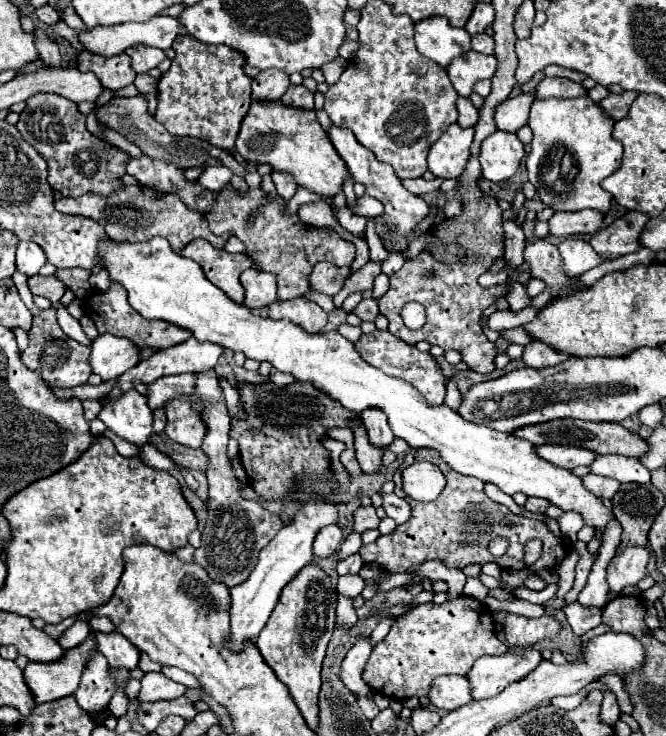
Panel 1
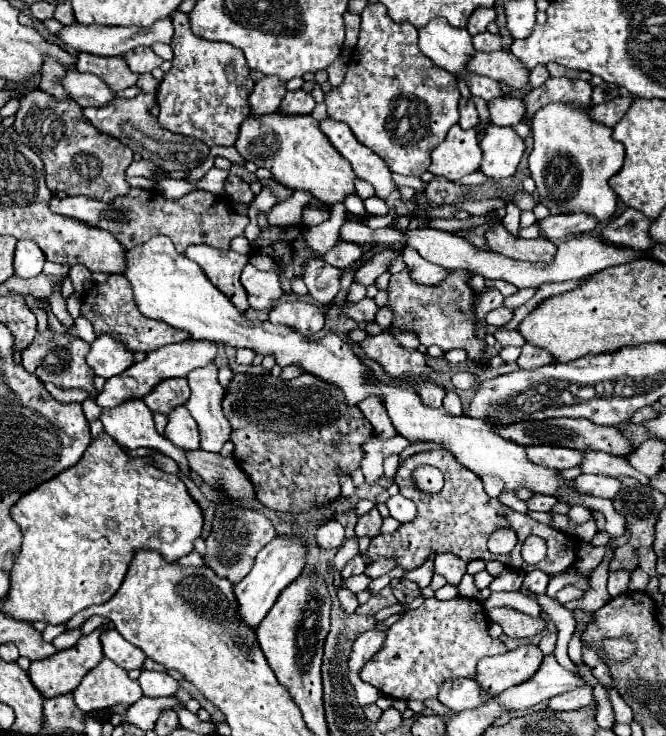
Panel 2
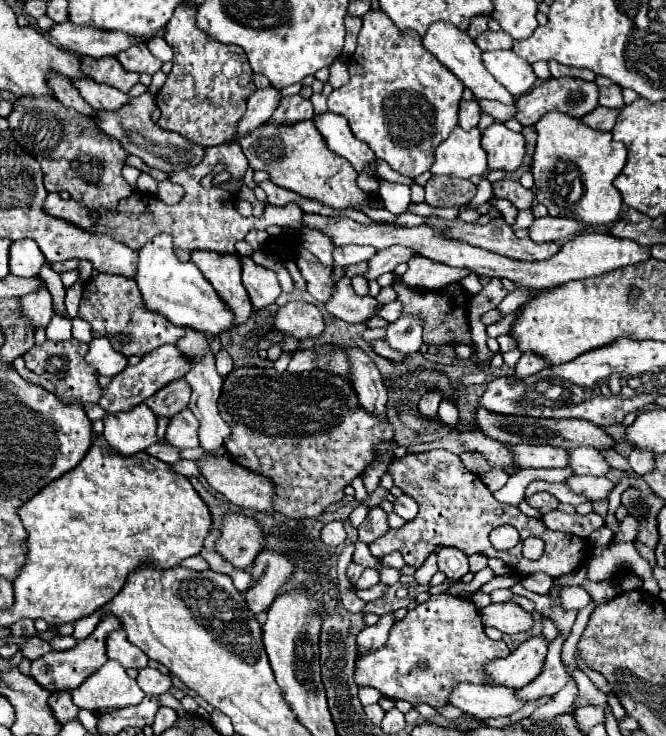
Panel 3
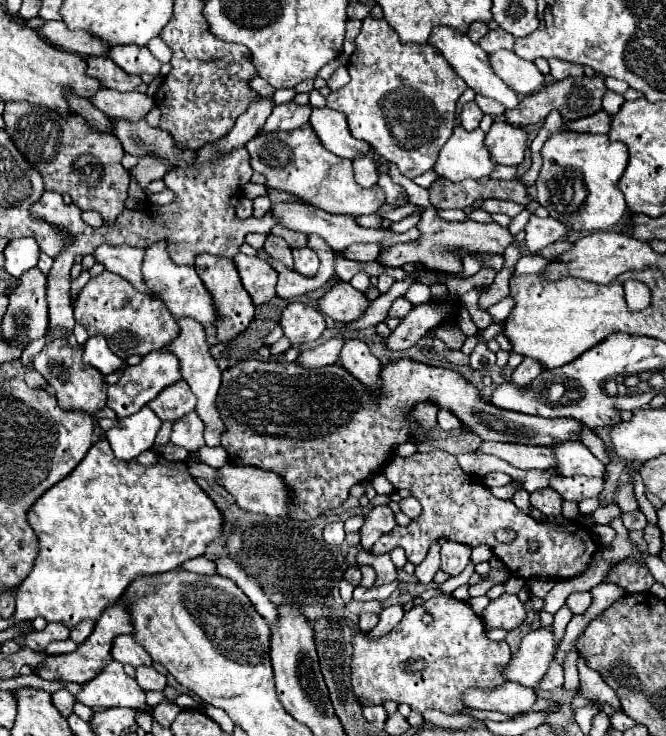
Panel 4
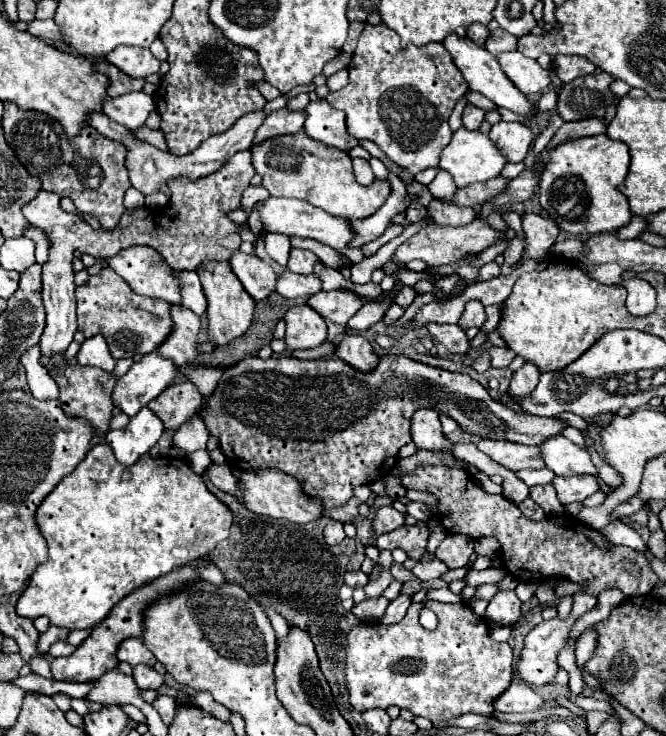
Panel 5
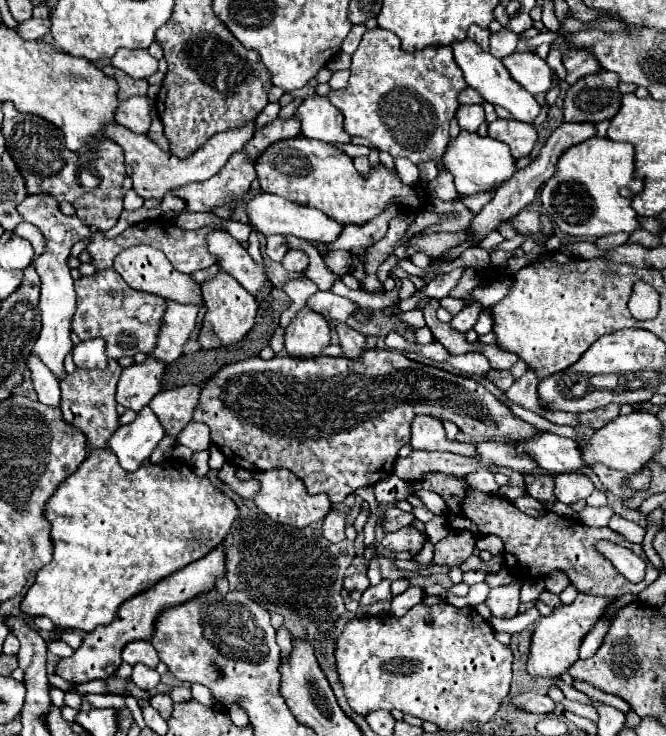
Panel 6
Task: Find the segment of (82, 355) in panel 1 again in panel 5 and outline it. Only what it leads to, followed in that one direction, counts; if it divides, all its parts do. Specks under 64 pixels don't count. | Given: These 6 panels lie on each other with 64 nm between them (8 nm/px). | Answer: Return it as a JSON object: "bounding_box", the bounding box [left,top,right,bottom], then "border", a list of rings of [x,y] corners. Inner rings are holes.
{"bounding_box":[40,354,116,436],"border":[[[56,354],[56,356],[40,356],[40,364],[48,370],[48,374],[54,378],[54,382],[58,384],[60,390],[60,406],[68,416],[82,416],[90,422],[90,426],[98,432],[98,436],[104,436],[110,428],[108,428],[108,420],[112,418],[112,388],[116,384],[116,380],[112,378],[110,372],[104,372],[100,368],[92,368],[92,366],[80,366],[76,364],[76,358],[66,360],[64,354]]]}

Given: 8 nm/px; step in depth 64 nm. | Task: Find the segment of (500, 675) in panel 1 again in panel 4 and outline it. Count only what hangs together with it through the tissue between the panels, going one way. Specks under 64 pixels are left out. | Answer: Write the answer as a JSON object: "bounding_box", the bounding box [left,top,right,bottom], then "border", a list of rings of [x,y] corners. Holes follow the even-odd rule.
{"bounding_box":[502,628,556,686],"border":[[[538,628],[522,638],[518,652],[502,668],[502,676],[522,686],[536,686],[536,680],[544,676],[556,648],[552,628]]]}

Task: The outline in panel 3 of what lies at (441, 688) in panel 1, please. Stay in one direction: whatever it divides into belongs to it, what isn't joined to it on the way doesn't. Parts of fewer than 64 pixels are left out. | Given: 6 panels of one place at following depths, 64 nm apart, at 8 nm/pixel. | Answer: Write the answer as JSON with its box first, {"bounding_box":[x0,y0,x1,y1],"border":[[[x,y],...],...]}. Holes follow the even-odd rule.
{"bounding_box":[448,682,524,720],"border":[[[462,682],[456,688],[452,688],[452,692],[448,694],[448,704],[480,720],[510,716],[524,706],[512,700],[510,688],[492,688],[488,684],[470,684],[470,682]]]}

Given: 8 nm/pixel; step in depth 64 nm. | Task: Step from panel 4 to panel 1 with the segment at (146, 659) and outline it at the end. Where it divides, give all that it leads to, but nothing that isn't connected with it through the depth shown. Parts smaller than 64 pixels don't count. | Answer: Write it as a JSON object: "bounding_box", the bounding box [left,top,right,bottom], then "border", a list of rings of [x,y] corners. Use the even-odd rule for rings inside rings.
{"bounding_box":[94,632,140,670],"border":[[[94,632],[94,636],[96,636],[98,652],[106,656],[110,666],[116,666],[116,668],[124,666],[128,670],[138,666],[138,658],[140,658],[138,648],[132,642],[128,642],[120,632],[110,632],[110,634]]]}

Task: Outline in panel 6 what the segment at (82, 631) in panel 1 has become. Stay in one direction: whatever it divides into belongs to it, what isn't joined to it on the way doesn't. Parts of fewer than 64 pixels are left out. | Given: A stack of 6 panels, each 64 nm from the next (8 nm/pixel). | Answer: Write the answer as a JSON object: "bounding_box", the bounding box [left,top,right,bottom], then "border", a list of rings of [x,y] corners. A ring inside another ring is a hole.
{"bounding_box":[48,640,74,658],"border":[[[56,640],[56,642],[50,642],[50,644],[48,644],[48,652],[54,654],[54,656],[58,656],[58,658],[66,658],[66,656],[70,656],[74,650],[72,650],[68,644],[64,644],[62,640]]]}

